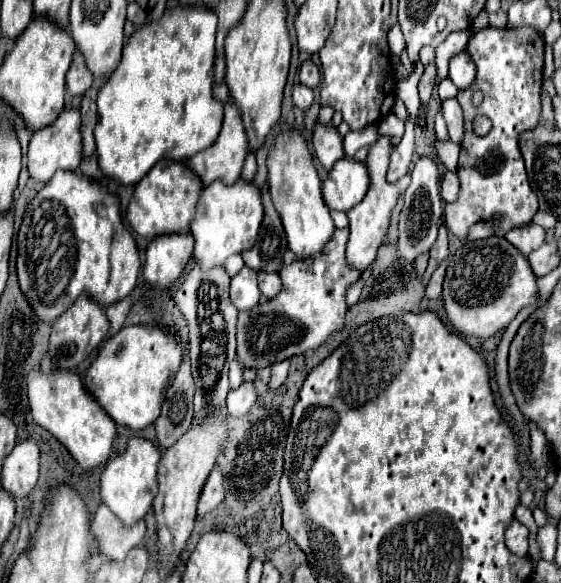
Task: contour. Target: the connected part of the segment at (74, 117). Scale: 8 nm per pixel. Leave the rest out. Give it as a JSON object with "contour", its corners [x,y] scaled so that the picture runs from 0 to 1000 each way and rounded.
{"contour":[[[118,184],[111,197],[86,218],[61,225],[50,252],[50,293],[53,304],[75,314],[86,314],[103,290],[135,293],[146,276],[146,235],[143,235],[143,190]]]}

